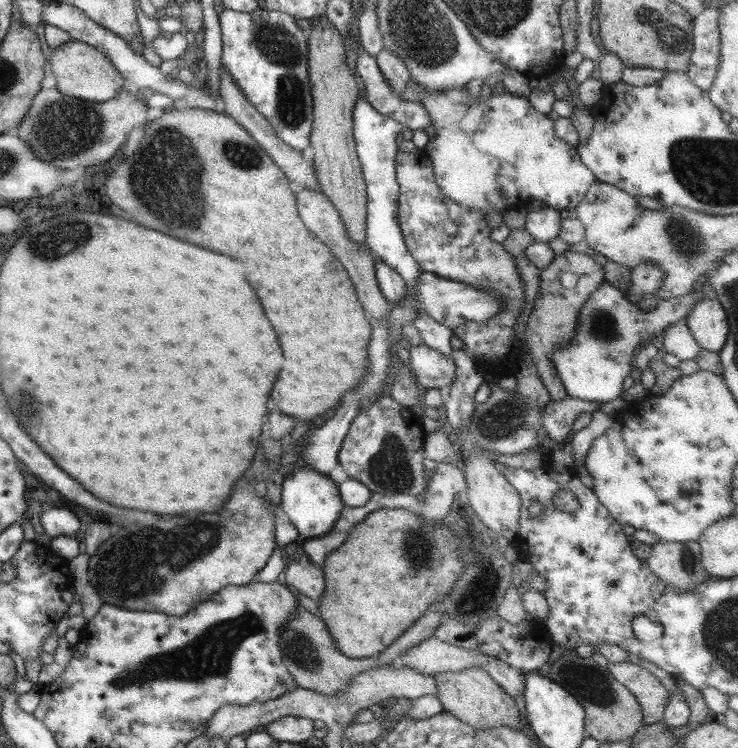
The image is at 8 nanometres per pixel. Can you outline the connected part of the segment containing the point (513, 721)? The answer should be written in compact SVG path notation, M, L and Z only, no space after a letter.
M473 666L461 672L446 672L435 675L437 680L437 698L445 712L459 718L472 728L488 730L509 726L516 730L522 728L520 708L515 698L507 692L480 666Z

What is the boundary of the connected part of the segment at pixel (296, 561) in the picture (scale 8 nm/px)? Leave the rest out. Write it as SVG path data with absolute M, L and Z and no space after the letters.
M292 541L281 550L288 561L285 570L286 585L320 605L320 596L324 594L324 588L326 588L323 567L310 562L301 542Z

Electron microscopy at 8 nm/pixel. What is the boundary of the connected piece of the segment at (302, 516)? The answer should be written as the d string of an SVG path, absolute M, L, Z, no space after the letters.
M304 467L291 471L290 475L284 478L279 506L280 510L289 516L299 535L310 539L320 538L331 532L345 504L341 501L339 488L330 476Z

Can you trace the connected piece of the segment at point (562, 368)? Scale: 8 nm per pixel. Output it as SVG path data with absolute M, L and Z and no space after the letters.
M606 280L602 281L581 306L577 316L575 335L568 342L556 347L555 352L552 353L552 362L556 365L556 373L561 378L567 396L586 402L601 403L610 402L620 397L628 385L627 378L632 371L630 363L632 356L634 356L634 350L646 340L658 342L665 328L685 320L692 307L700 300L701 297L692 297L690 293L686 293L668 300L662 299L656 308L646 312L638 307L638 304L630 302L630 299L627 299L625 293L619 288L614 287Z

